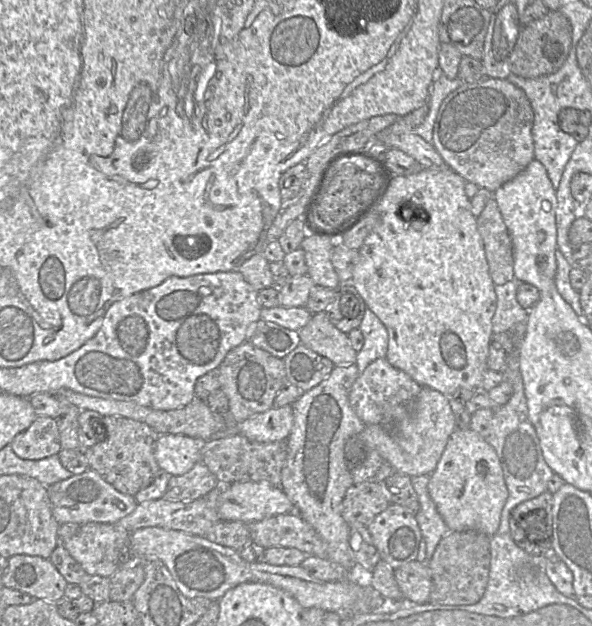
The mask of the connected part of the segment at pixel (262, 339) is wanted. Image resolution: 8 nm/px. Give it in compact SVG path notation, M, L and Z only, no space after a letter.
M263 319L257 321L248 341L280 359L301 343L298 331Z

